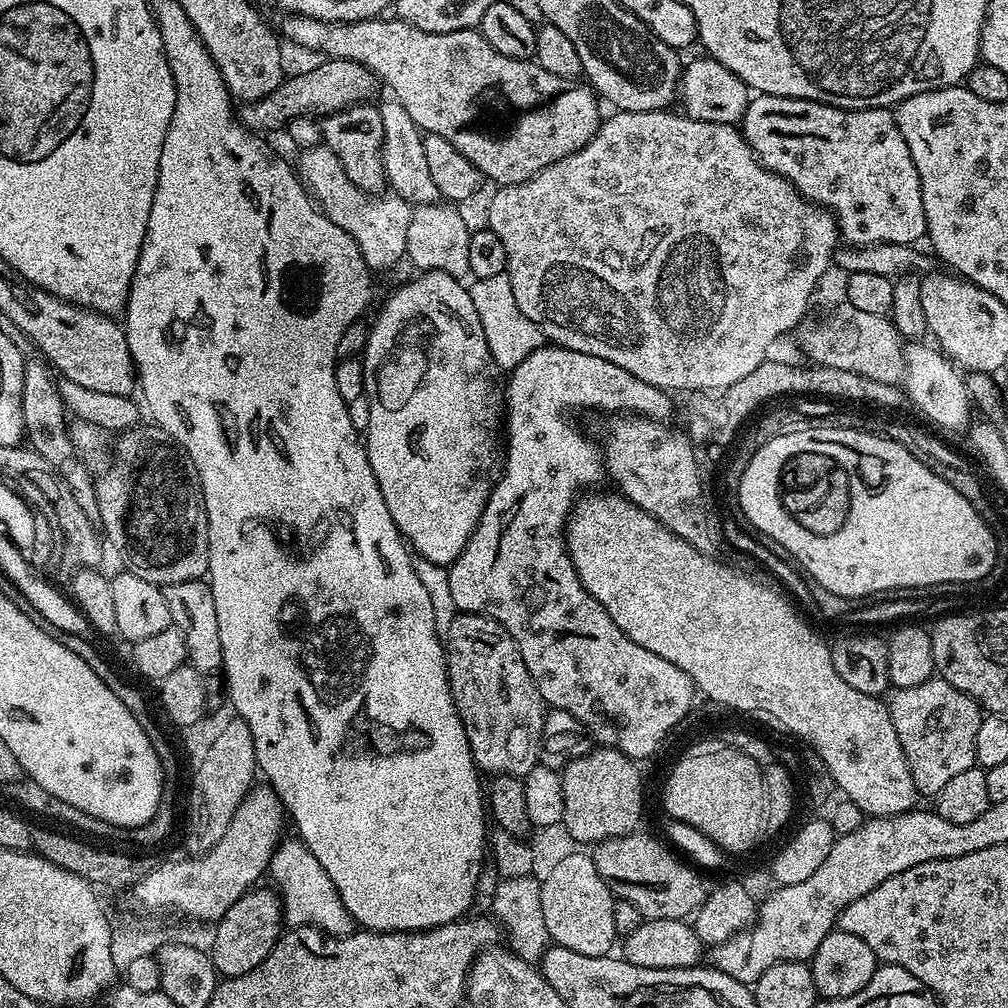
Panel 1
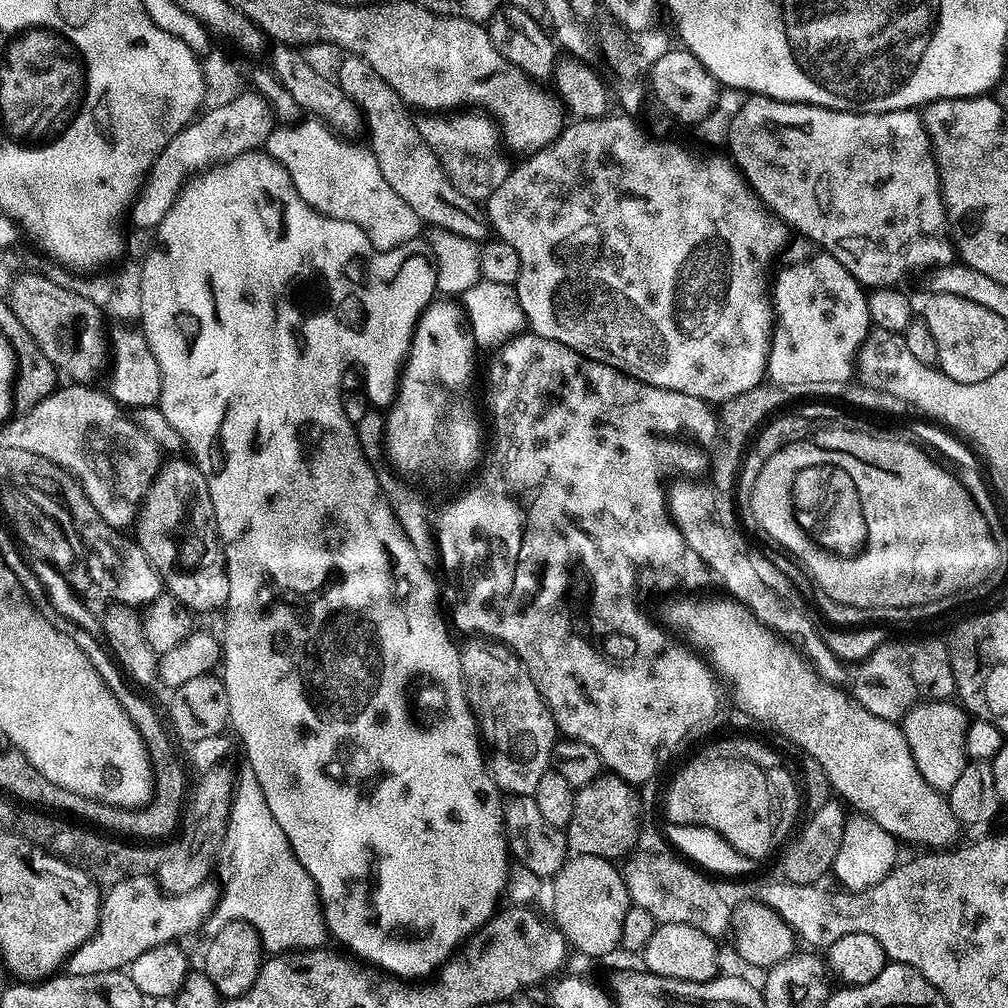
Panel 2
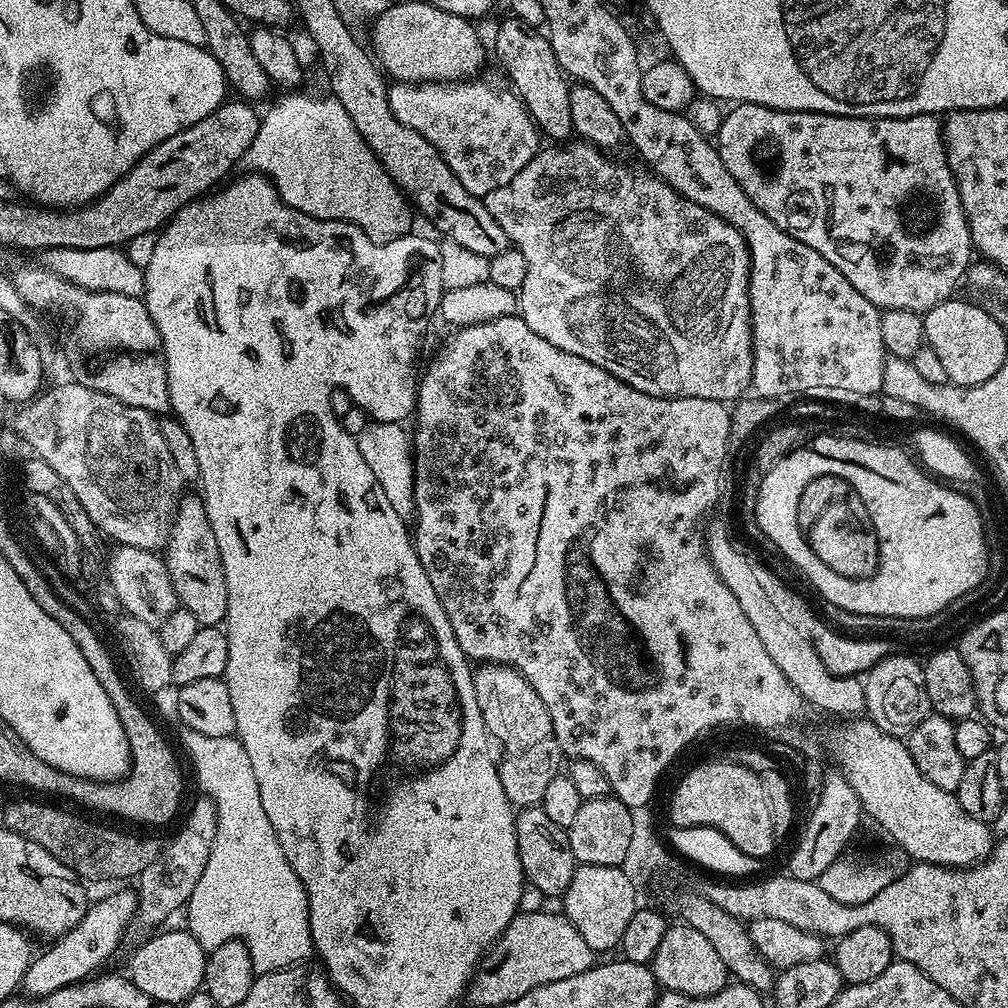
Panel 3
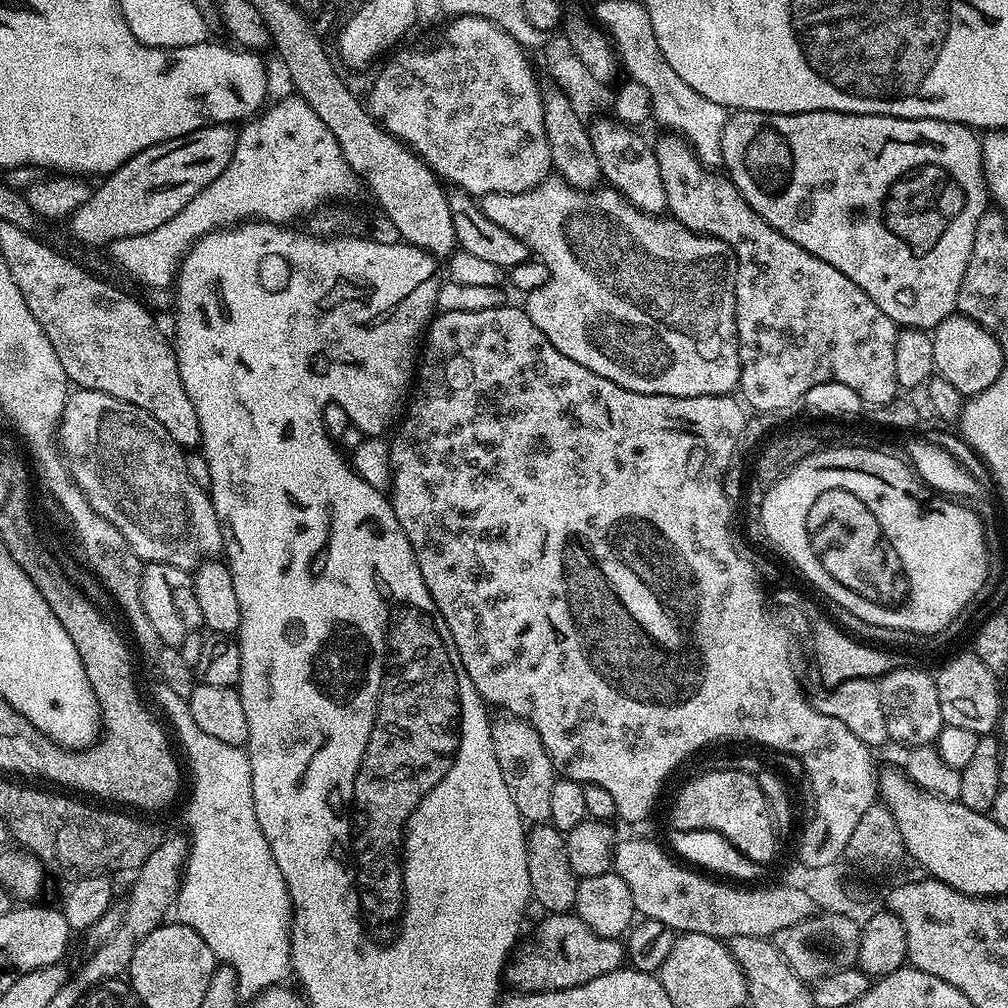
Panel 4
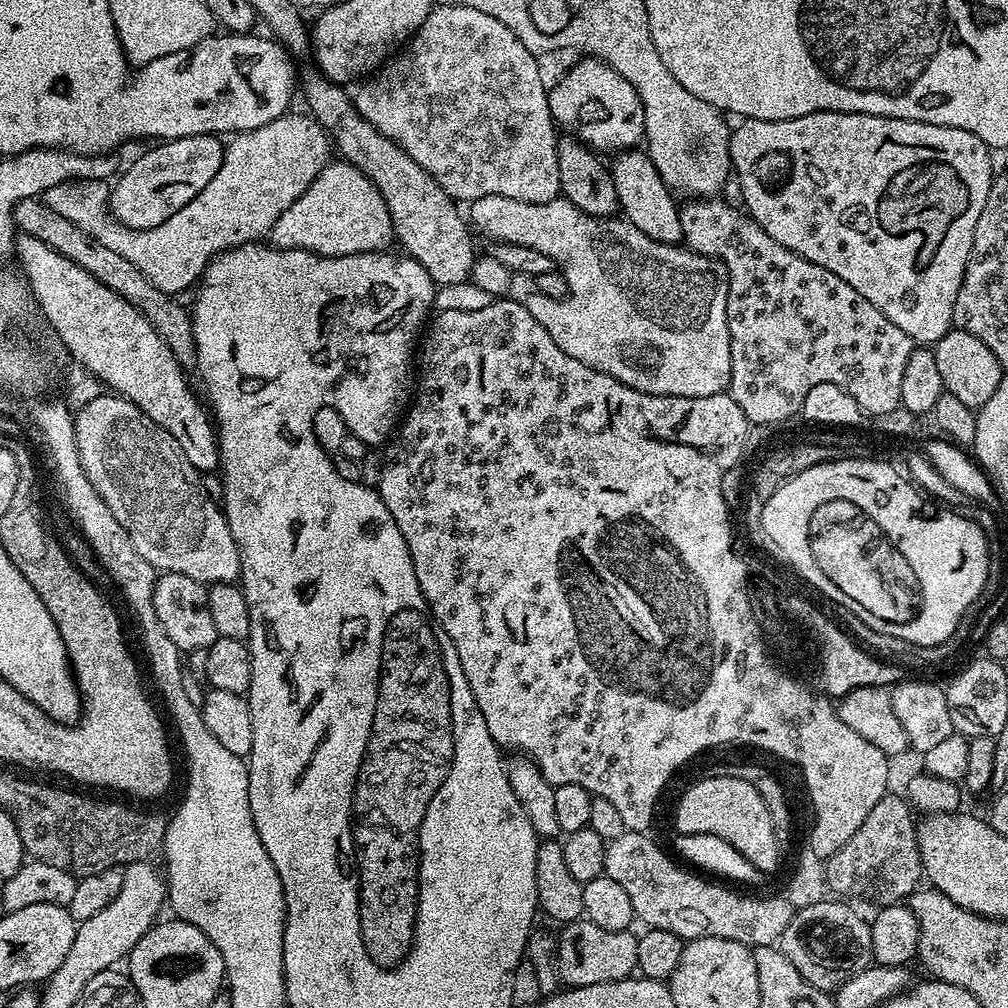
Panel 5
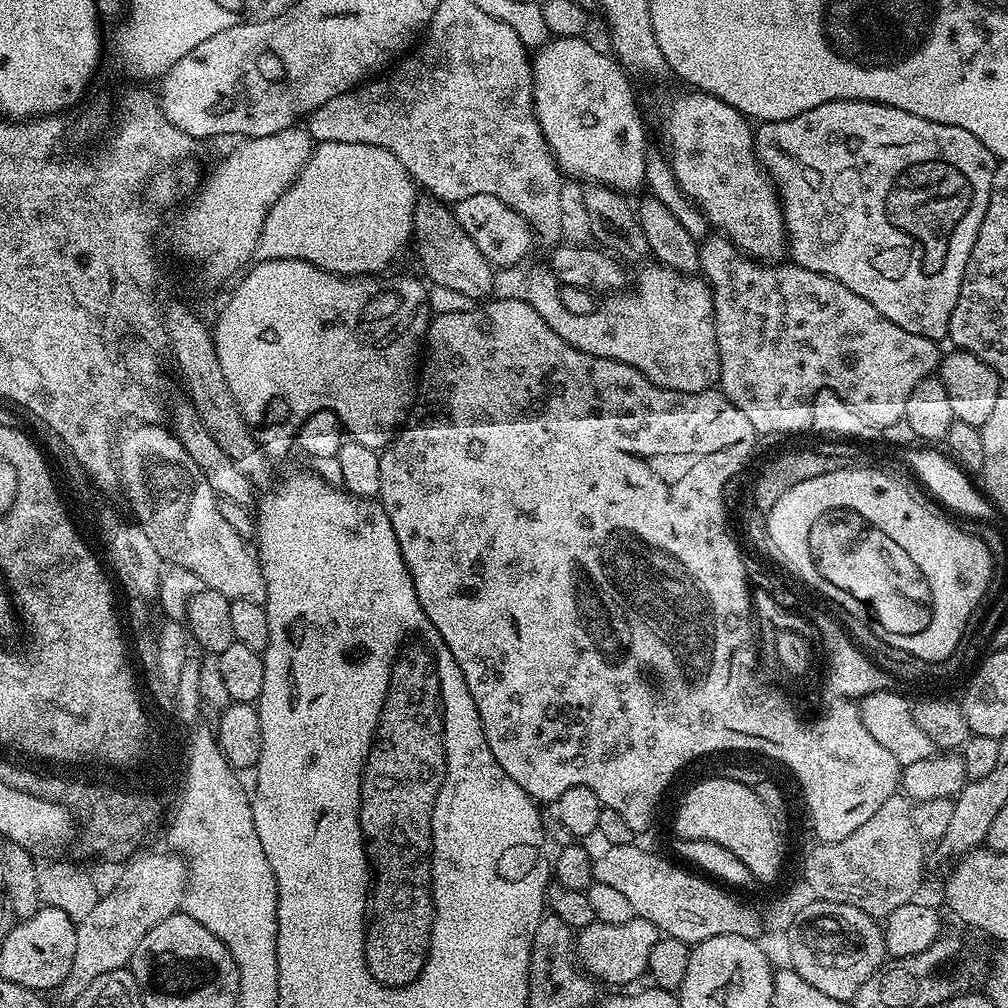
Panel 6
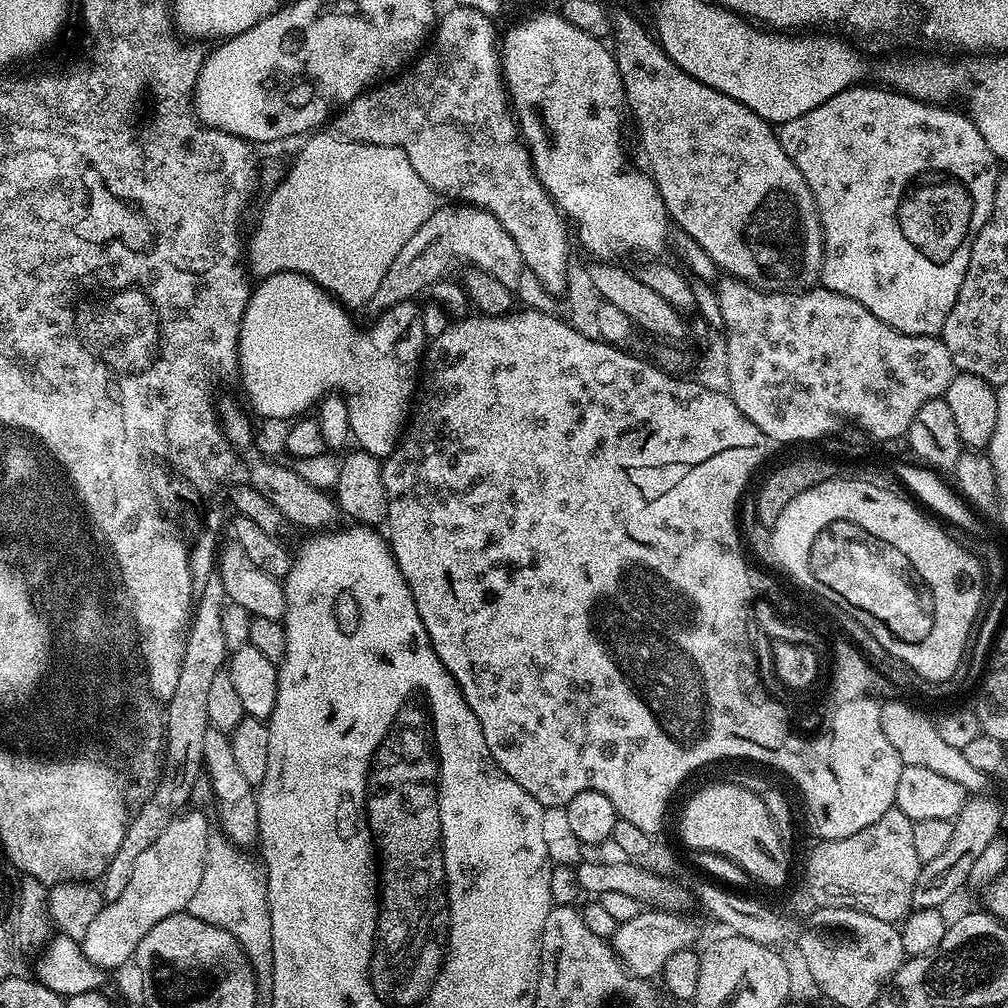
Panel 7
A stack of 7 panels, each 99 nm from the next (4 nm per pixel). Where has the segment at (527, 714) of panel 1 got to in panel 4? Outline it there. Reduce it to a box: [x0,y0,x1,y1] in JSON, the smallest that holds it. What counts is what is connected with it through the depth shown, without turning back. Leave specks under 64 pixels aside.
[491,714,558,825]

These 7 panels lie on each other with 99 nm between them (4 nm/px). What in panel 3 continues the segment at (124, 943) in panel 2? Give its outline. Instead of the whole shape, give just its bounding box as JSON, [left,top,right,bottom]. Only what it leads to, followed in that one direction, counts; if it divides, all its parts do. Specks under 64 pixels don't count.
[22,892,136,998]

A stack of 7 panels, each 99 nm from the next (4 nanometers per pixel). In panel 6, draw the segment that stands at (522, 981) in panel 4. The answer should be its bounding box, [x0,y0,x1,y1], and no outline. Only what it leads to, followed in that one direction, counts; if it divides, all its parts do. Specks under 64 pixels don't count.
[576,919,662,984]

